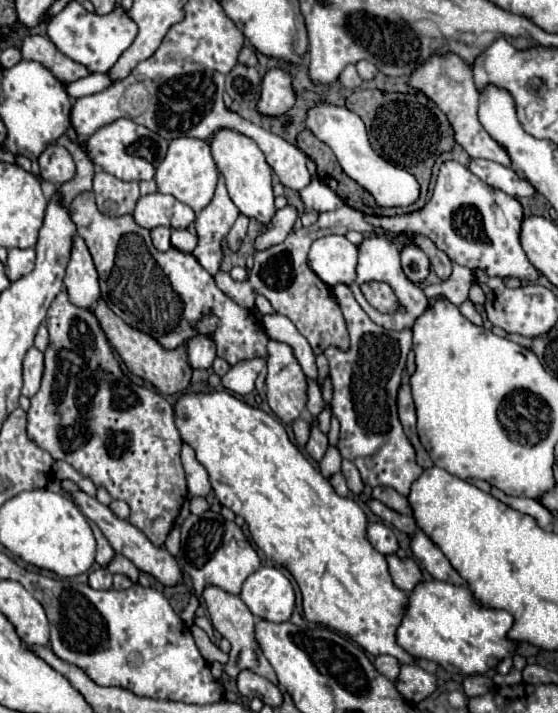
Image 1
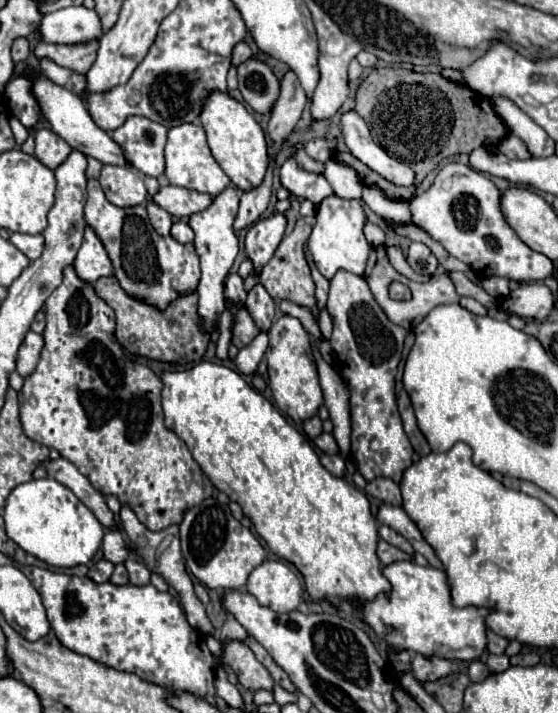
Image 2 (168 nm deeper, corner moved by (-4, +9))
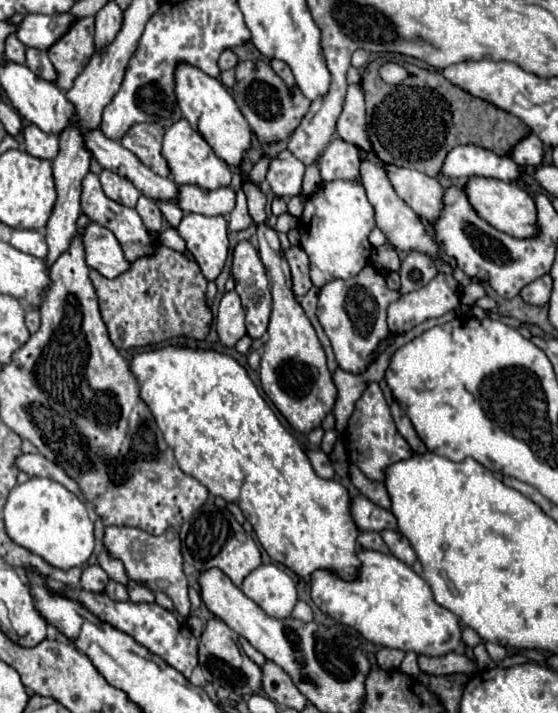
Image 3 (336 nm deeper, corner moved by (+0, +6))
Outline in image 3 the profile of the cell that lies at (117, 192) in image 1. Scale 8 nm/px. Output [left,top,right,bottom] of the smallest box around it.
[99,170,141,208]

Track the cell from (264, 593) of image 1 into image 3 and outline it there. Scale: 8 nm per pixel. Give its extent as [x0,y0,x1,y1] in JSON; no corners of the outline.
[241,564,297,618]

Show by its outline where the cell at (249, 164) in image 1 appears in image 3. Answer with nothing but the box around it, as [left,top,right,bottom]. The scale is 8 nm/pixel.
[175,62,253,168]

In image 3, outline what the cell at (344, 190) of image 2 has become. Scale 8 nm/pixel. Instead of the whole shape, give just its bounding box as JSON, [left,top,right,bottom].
[319,136,361,182]

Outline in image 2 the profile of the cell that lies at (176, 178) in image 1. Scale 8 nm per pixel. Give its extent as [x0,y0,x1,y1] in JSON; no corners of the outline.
[165,123,231,197]

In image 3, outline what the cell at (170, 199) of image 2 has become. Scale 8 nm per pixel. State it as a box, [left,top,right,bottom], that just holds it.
[179,186,235,216]

